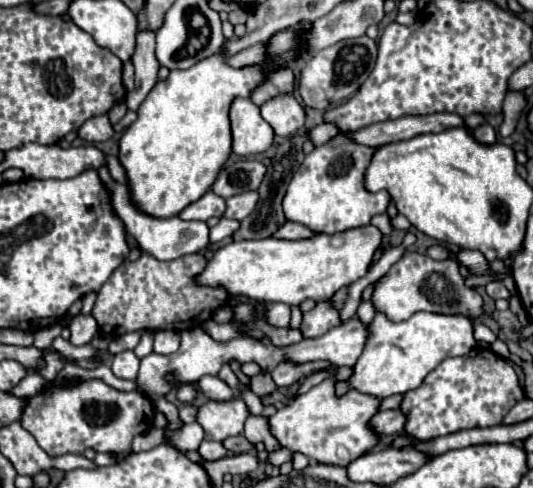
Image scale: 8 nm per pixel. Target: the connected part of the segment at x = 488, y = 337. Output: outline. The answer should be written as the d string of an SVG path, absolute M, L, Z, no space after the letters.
M482 323L474 324L474 337L477 341L483 341L488 344L492 344L497 339L492 330Z

